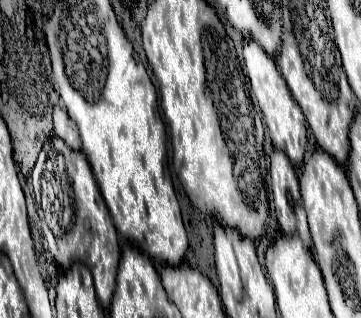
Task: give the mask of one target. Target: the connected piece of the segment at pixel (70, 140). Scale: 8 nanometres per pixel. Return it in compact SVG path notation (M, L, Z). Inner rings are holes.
M54 107L54 135L58 135L68 147L72 147L76 151L80 149L78 127L76 127L76 123L72 123L68 113L60 107Z

